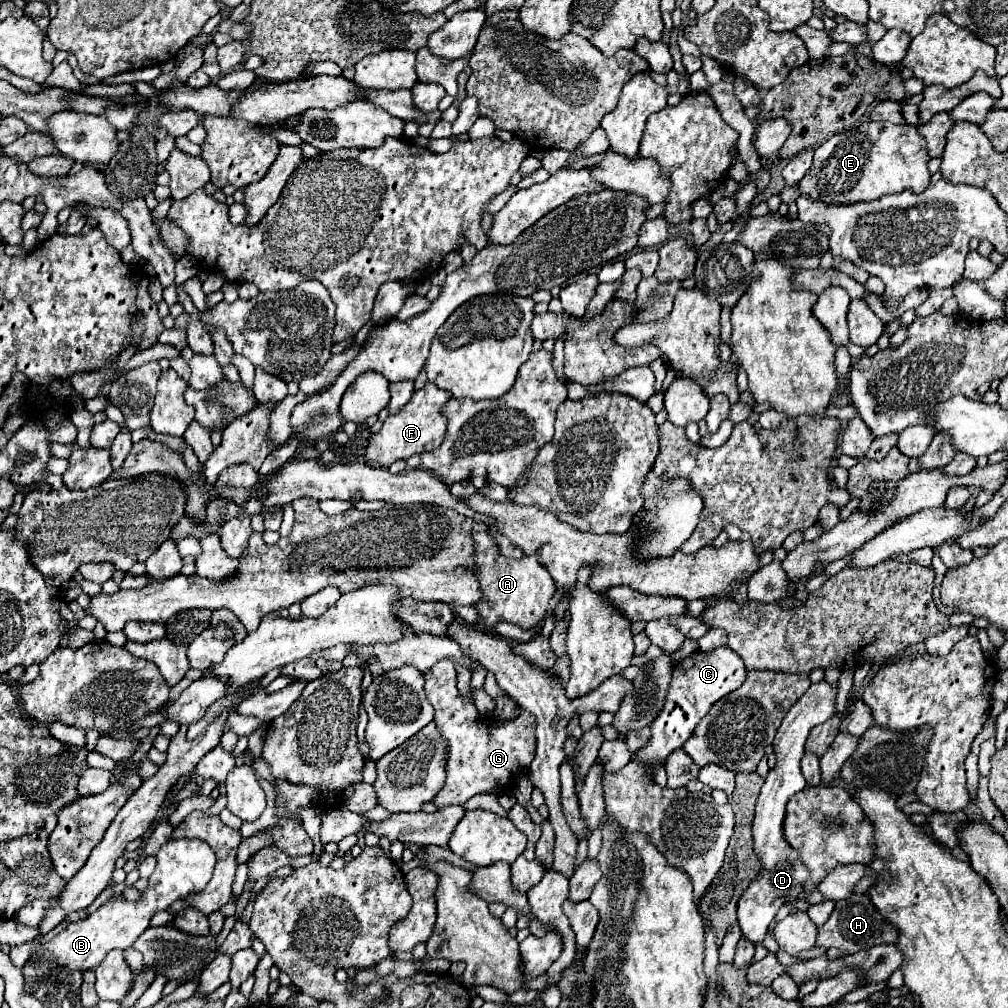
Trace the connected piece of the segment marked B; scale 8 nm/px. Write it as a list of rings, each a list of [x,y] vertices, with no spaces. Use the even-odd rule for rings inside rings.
[[[199,838],[193,840],[169,840],[161,846],[157,852],[157,868],[149,876],[147,888],[141,892],[141,900],[125,900],[125,898],[111,898],[107,900],[99,910],[89,914],[83,920],[71,922],[61,934],[57,934],[53,940],[37,946],[31,952],[31,958],[23,966],[25,976],[25,990],[31,992],[31,986],[39,980],[43,980],[49,974],[49,968],[53,964],[61,964],[65,970],[89,970],[99,966],[109,950],[115,948],[131,948],[133,942],[149,928],[149,922],[155,912],[169,910],[169,906],[179,900],[187,898],[191,894],[201,892],[207,882],[211,880],[215,866],[215,854],[213,850]],[[33,964],[39,964],[41,968],[33,968]]]

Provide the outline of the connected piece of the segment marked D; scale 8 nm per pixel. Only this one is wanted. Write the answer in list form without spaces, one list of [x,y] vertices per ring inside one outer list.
[[[827,682],[811,684],[809,690],[795,702],[795,706],[791,706],[773,740],[777,762],[775,768],[771,768],[765,778],[765,784],[757,798],[755,818],[753,818],[753,852],[761,860],[761,874],[755,882],[749,884],[749,888],[743,892],[737,904],[737,920],[741,932],[751,942],[763,942],[769,924],[773,922],[779,908],[783,904],[797,902],[801,898],[803,884],[809,880],[809,870],[801,862],[799,852],[783,838],[783,818],[785,818],[785,806],[791,800],[791,796],[795,796],[799,790],[807,786],[799,768],[801,756],[805,752],[803,744],[811,728],[817,726],[819,722],[825,722],[835,712],[835,694],[837,688],[829,686]]]

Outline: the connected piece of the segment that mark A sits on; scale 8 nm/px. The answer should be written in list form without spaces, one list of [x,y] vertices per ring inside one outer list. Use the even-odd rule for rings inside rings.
[[[474,522],[472,539],[475,546],[474,570],[477,572],[479,584],[483,588],[483,598],[475,604],[475,608],[481,616],[479,624],[483,624],[487,630],[493,630],[493,624],[501,622],[501,620],[519,624],[525,630],[537,626],[547,612],[549,600],[557,592],[557,586],[555,586],[551,574],[547,572],[547,568],[543,564],[539,564],[537,554],[525,556],[521,560],[507,560],[505,556],[501,556],[488,532],[488,526],[481,522]]]

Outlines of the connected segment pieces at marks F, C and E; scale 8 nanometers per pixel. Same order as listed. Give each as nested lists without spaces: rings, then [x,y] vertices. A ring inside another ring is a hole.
[[[427,382],[421,390],[415,390],[415,394],[411,396],[411,402],[407,402],[407,406],[399,410],[399,414],[387,416],[387,420],[383,422],[383,428],[375,436],[371,436],[367,452],[365,452],[367,464],[377,464],[387,468],[395,460],[439,448],[443,442],[443,434],[447,430],[447,418],[443,418],[441,408],[449,398],[451,394],[447,394],[447,390],[441,390],[431,382]]]
[[[729,646],[715,648],[713,652],[695,652],[693,656],[681,660],[673,668],[671,686],[667,690],[665,706],[655,718],[655,724],[651,724],[651,738],[643,750],[633,752],[633,758],[637,762],[643,762],[647,766],[647,772],[655,774],[655,764],[665,764],[673,750],[681,748],[687,738],[691,738],[695,726],[701,722],[701,718],[711,710],[711,706],[723,698],[727,692],[733,692],[743,684],[747,676],[747,668],[739,654],[735,654]]]
[[[869,120],[823,142],[815,150],[813,166],[807,170],[797,188],[801,190],[801,194],[807,194],[817,202],[835,206],[845,206],[851,202],[871,202],[887,194],[897,194],[901,190],[923,192],[929,186],[931,178],[927,162],[927,144],[925,138],[921,138],[921,134],[917,132],[917,126],[899,126],[891,122]]]

